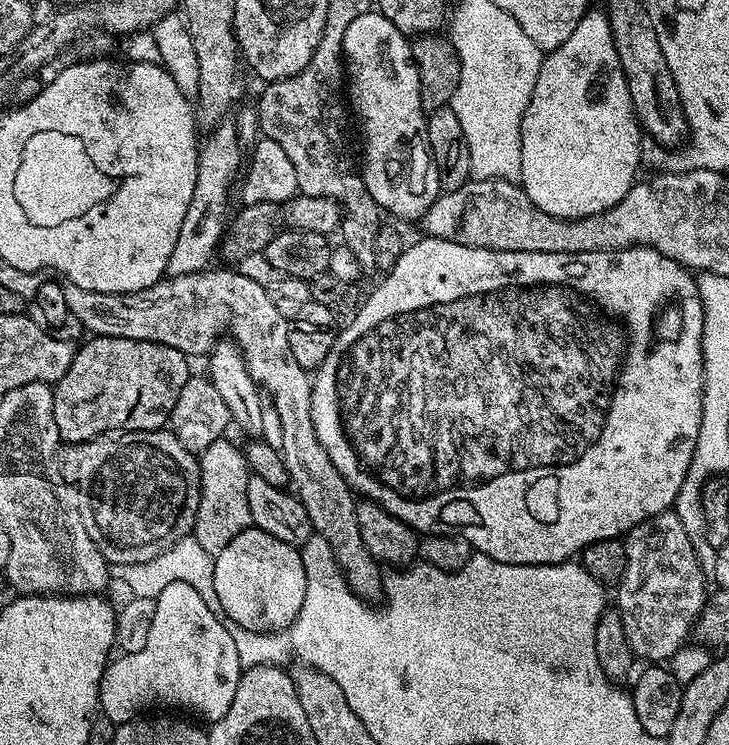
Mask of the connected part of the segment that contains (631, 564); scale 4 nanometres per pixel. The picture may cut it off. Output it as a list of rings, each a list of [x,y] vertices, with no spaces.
[[[669,510],[643,520],[623,537],[626,550],[626,570],[615,589],[618,611],[626,630],[626,638],[637,657],[644,662],[668,662],[672,655],[684,644],[687,636],[693,635],[696,622],[700,619],[706,603],[704,581],[706,575],[699,566],[698,554],[690,542],[690,534],[678,522],[675,511]]]

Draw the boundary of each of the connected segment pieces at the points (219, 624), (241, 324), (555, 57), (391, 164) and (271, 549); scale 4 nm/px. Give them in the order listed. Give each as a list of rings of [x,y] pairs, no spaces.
[[[186,582],[166,587],[155,602],[154,626],[150,626],[152,637],[144,651],[117,655],[104,669],[99,711],[119,726],[129,724],[149,710],[159,709],[156,707],[168,700],[170,707],[181,708],[184,711],[181,713],[193,717],[201,716],[196,717],[201,721],[221,720],[226,710],[230,710],[230,702],[234,702],[234,690],[238,690],[241,645],[234,642],[225,621],[211,613],[197,590]]]
[[[213,267],[211,270],[174,276],[159,280],[154,286],[137,292],[126,294],[106,294],[98,290],[82,290],[82,286],[63,285],[65,298],[68,299],[69,310],[74,319],[79,322],[85,333],[92,336],[117,336],[118,338],[134,338],[135,340],[149,340],[158,342],[162,346],[170,346],[183,352],[189,358],[207,357],[212,351],[213,344],[218,337],[229,328],[231,339],[235,340],[240,352],[244,355],[253,380],[272,395],[272,408],[280,419],[280,440],[278,447],[280,457],[286,462],[288,479],[294,485],[295,495],[300,497],[302,506],[306,506],[306,514],[310,514],[310,522],[315,535],[326,538],[330,548],[334,550],[334,558],[344,572],[349,586],[356,595],[369,602],[376,602],[382,596],[381,565],[371,556],[370,550],[362,542],[361,531],[358,530],[358,519],[355,514],[357,497],[352,488],[338,474],[338,466],[330,462],[330,454],[318,442],[318,434],[314,430],[312,417],[312,381],[309,369],[298,366],[294,354],[290,350],[288,330],[290,322],[278,314],[274,302],[270,302],[268,289],[258,286],[251,278],[246,278],[239,270],[227,272],[224,268]]]
[[[604,10],[589,11],[582,18],[582,22],[578,22],[578,26],[574,26],[574,34],[570,34],[570,38],[566,38],[566,42],[562,42],[560,48],[551,49],[545,55],[540,67],[536,69],[534,94],[530,94],[530,106],[526,106],[526,114],[522,118],[522,170],[519,183],[530,198],[530,202],[534,202],[534,206],[538,206],[538,210],[544,210],[551,216],[557,216],[563,220],[577,220],[604,212],[622,199],[638,179],[636,171],[640,168],[640,136],[642,137],[642,125],[636,119],[636,108],[630,98],[626,74],[620,65],[618,50],[614,44],[614,34],[608,21],[608,13]]]
[[[373,10],[362,14],[358,18],[354,18],[354,22],[350,22],[350,27],[346,30],[346,38],[344,39],[344,58],[346,61],[346,96],[350,101],[351,111],[355,115],[356,112],[360,115],[360,128],[364,131],[364,164],[362,160],[362,175],[366,190],[370,194],[370,198],[374,198],[374,202],[385,213],[393,212],[400,220],[419,221],[426,214],[426,210],[430,210],[430,206],[436,201],[437,196],[441,195],[441,191],[440,183],[438,182],[438,170],[436,169],[436,163],[430,150],[428,117],[422,106],[420,75],[418,74],[418,66],[412,57],[412,46],[409,37],[404,36],[398,30],[398,26],[394,26],[394,22],[390,22],[379,10]]]
[[[250,527],[242,531],[214,559],[214,590],[218,594],[225,617],[234,623],[250,630],[271,634],[283,633],[295,625],[302,606],[308,600],[308,579],[306,566],[302,566],[300,548],[295,544],[282,542],[282,538],[274,538],[274,534],[266,534],[266,530]]]

